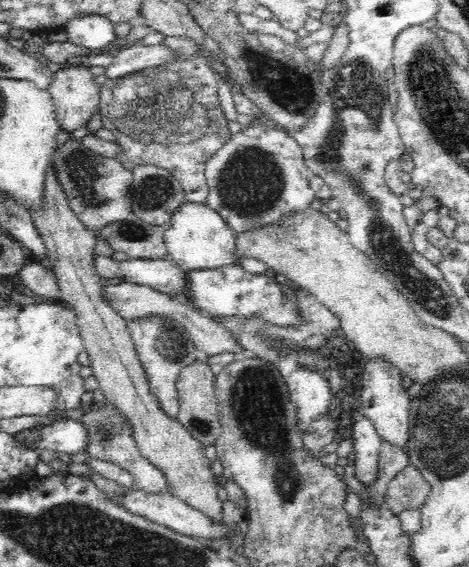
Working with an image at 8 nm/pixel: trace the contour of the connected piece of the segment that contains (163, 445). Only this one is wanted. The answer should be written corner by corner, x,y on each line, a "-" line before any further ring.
51,166
44,181
43,198
44,210
31,216
33,225
48,251
48,264
61,290
60,303
75,314
83,348
90,358
92,376
99,382
106,401
127,420
140,455
166,474
172,494
195,510
204,512
211,520
222,522
223,503
218,499
216,476
202,444
192,437
178,417
172,417
162,409
160,399
152,391
127,320
110,306
104,295
105,284
94,265
98,256
95,252
97,238
70,208

